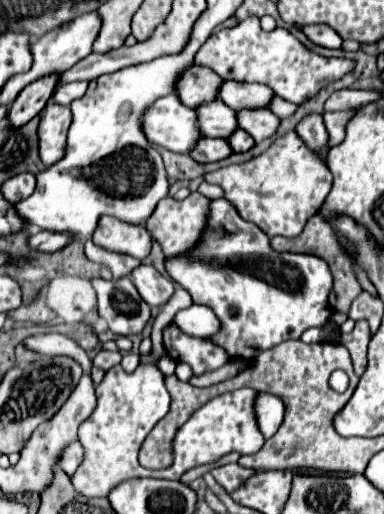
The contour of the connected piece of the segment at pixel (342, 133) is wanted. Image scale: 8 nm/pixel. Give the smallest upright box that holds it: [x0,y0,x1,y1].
[324,109,356,149]

